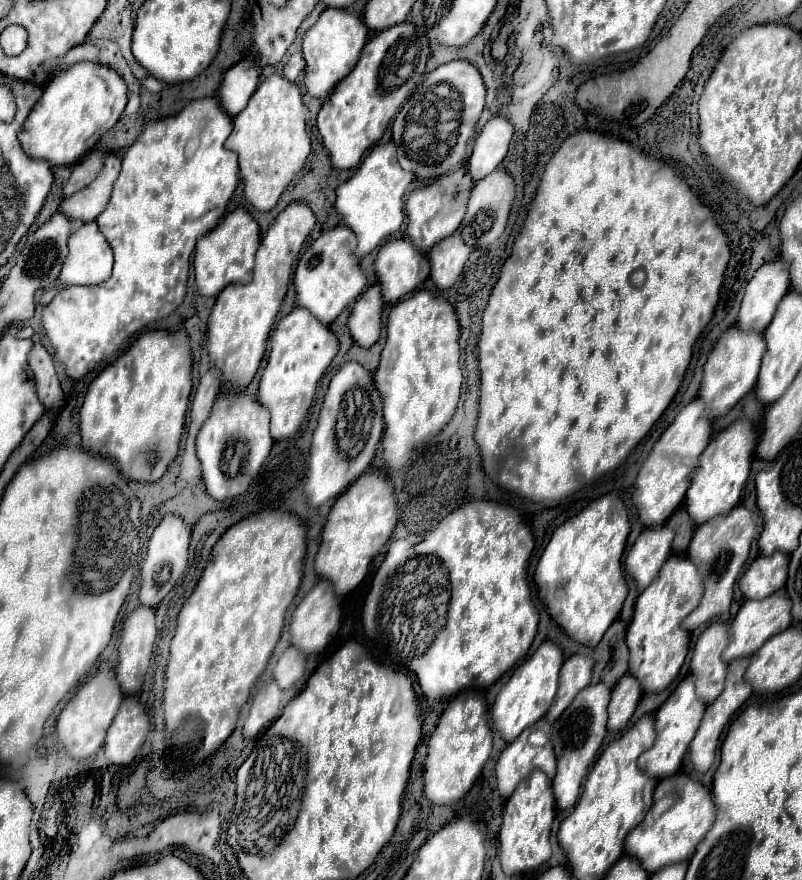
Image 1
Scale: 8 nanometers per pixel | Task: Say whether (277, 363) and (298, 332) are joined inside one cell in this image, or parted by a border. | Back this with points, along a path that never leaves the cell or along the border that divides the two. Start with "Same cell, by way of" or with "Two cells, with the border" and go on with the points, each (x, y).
Same cell, by way of (277, 353)

